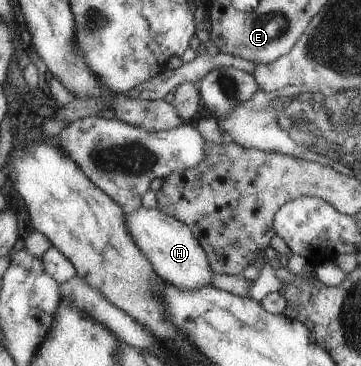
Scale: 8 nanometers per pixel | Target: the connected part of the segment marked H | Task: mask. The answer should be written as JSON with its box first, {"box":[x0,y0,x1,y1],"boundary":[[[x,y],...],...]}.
{"box":[125,207,215,291],"boundary":[[[139,207],[133,213],[125,212],[125,219],[128,220],[129,231],[132,232],[137,247],[149,257],[149,261],[165,282],[189,291],[213,286],[215,271],[209,263],[209,255],[192,228],[183,223],[183,220],[167,215],[159,208],[147,209],[147,207]]]}

